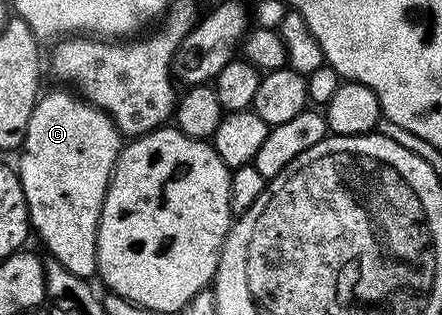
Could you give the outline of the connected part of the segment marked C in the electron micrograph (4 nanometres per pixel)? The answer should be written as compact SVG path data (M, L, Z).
M44 90L42 94L40 94L37 102L35 102L33 117L29 117L29 129L25 133L25 141L21 148L21 154L18 156L20 159L19 163L17 162L17 170L19 172L21 185L25 189L25 201L27 202L29 213L31 214L31 226L34 234L39 234L40 241L47 246L48 252L46 254L50 256L50 258L56 259L61 265L65 265L65 269L69 269L69 273L73 273L82 279L90 280L99 269L97 265L97 229L99 228L99 218L101 217L101 209L105 201L107 186L111 180L111 174L113 173L115 162L121 150L121 136L111 116L105 114L101 108L95 107L93 104L87 102L82 95L76 93L74 90L59 90L63 91Z

